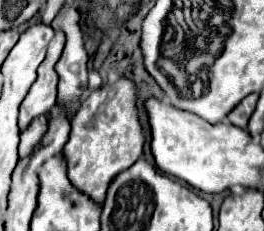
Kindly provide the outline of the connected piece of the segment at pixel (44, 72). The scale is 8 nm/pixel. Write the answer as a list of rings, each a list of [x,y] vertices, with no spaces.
[[[57,32],[55,38],[49,44],[47,58],[41,62],[41,66],[37,70],[37,80],[33,82],[29,94],[25,96],[25,100],[19,108],[19,130],[21,132],[37,116],[49,114],[51,108],[57,102],[57,80],[59,78],[57,78],[57,72],[55,72],[55,64],[61,58],[63,46],[65,46],[65,36],[61,32]]]

